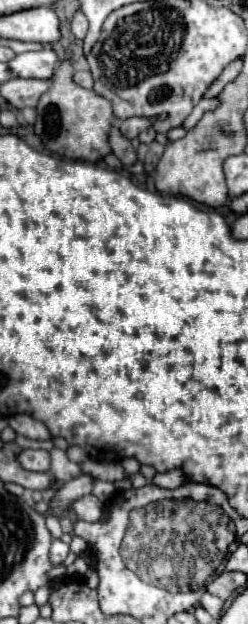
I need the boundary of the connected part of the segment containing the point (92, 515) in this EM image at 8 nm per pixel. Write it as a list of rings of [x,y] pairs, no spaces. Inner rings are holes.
[[[85,495],[77,499],[75,503],[71,503],[71,509],[79,519],[85,521],[97,521],[103,515],[103,503],[95,495]]]

